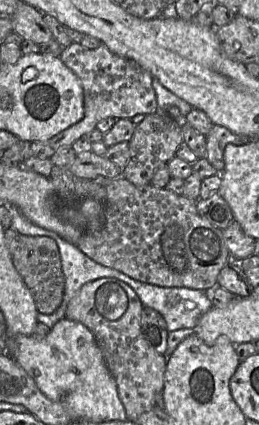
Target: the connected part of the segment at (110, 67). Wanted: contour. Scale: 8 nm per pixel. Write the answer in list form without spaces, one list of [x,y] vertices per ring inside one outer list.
[[[72,42],[68,47],[63,49],[59,57],[63,63],[77,75],[82,84],[84,91],[84,117],[78,123],[46,141],[29,142],[28,150],[22,155],[23,161],[18,163],[19,165],[23,165],[24,161],[31,157],[50,158],[61,148],[72,146],[75,141],[96,129],[97,124],[105,118],[127,118],[131,120],[135,115],[148,115],[159,110],[155,90],[152,84],[152,74],[142,68],[134,60],[113,53],[106,45],[101,43],[96,49],[87,49],[80,43]]]

